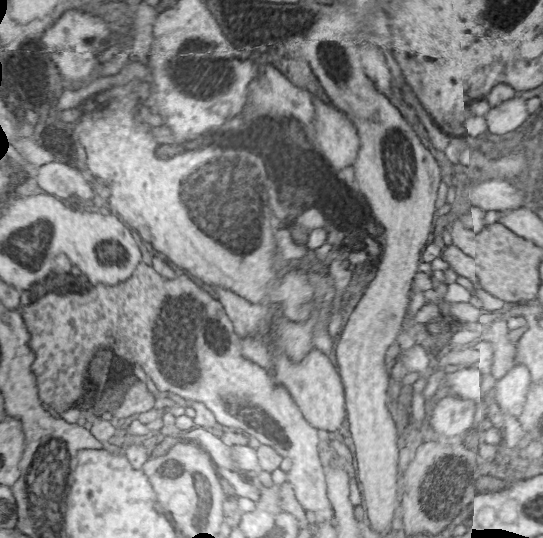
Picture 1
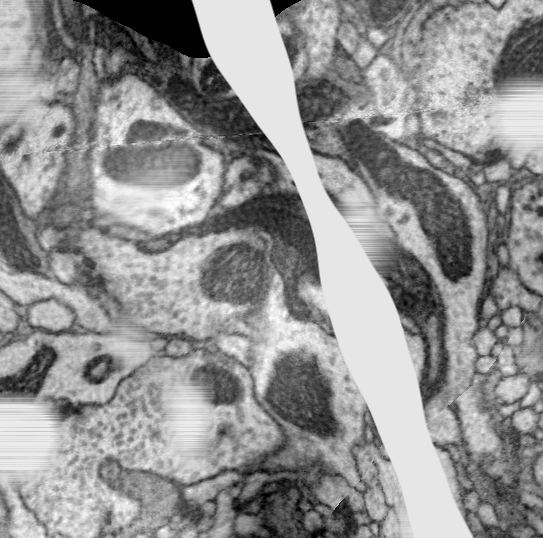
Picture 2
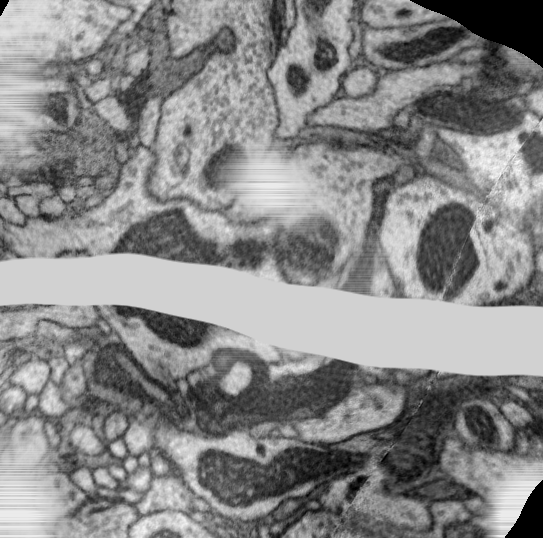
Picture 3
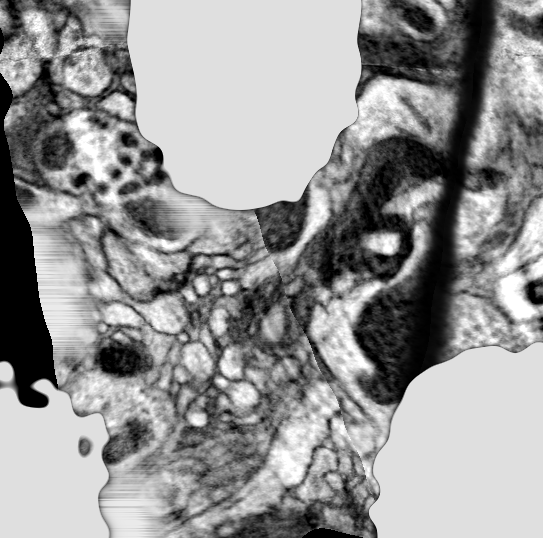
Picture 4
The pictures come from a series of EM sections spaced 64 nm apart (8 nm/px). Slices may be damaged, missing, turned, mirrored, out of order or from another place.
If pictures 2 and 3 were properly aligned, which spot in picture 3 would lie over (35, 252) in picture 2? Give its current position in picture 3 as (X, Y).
(427, 118)

